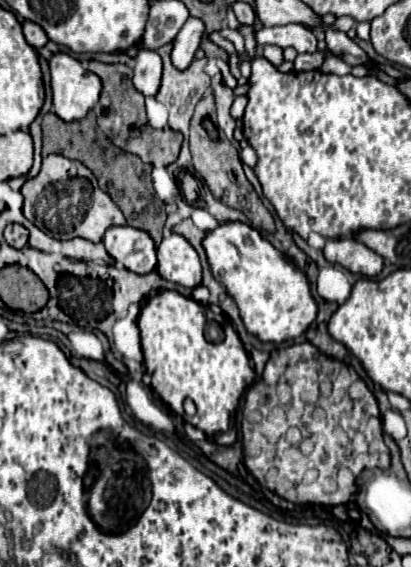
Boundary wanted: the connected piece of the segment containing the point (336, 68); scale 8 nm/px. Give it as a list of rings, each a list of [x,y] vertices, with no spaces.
[[[328,56],[326,60],[324,60],[324,64],[322,64],[322,68],[320,68],[322,72],[326,72],[326,74],[338,74],[338,76],[346,76],[346,74],[350,74],[352,72],[352,66],[350,64],[346,64],[346,62],[342,62],[342,60],[338,60],[336,56]]]

